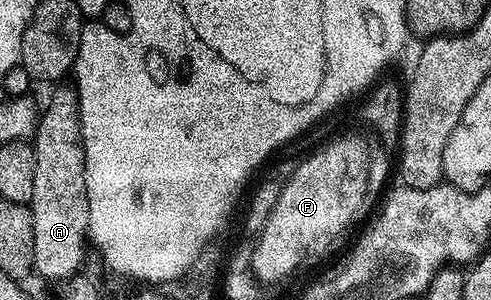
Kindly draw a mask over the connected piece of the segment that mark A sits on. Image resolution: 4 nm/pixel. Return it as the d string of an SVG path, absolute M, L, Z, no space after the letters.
M72 87L69 88L61 88L57 93L54 94L53 97L49 100L49 105L44 105L43 111L40 113L38 122L37 122L37 130L35 135L31 140L33 149L35 150L35 154L37 155L37 165L35 166L35 194L33 195L32 209L33 209L33 225L35 226L35 262L33 263L33 267L35 269L36 275L39 277L42 276L45 280L64 280L64 282L69 282L72 280L76 274L82 271L83 266L81 263L85 260L85 240L87 244L87 237L89 236L89 199L87 198L87 182L85 181L85 141L81 139L81 111L77 109L77 94L76 91Z

